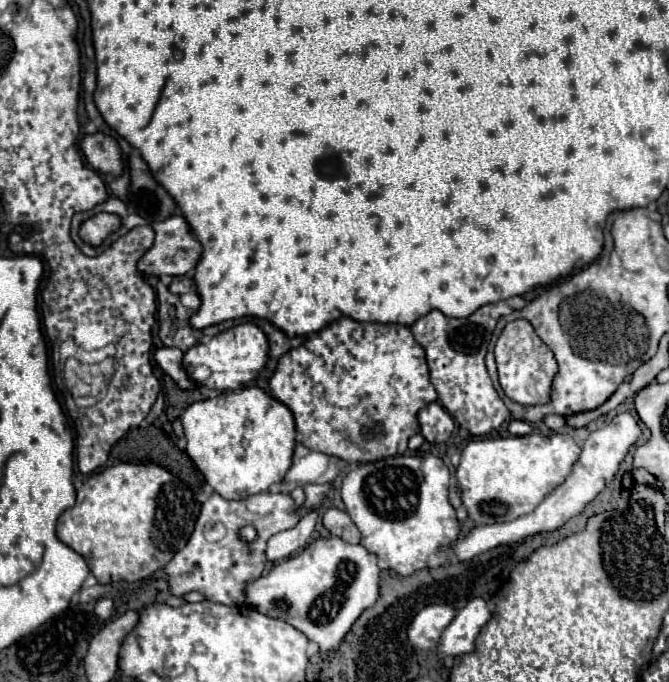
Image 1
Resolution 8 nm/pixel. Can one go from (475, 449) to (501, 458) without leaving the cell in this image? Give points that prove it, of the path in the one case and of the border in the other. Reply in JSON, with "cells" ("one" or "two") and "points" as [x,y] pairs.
{"cells":"one","points":[[489,450]]}

